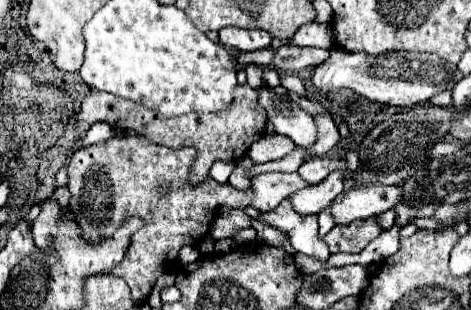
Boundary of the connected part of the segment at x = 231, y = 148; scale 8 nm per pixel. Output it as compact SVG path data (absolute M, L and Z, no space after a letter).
M246 84L246 86L236 88L234 102L226 110L206 112L206 114L192 112L192 114L182 114L176 118L158 116L152 110L148 110L140 104L132 104L130 100L116 98L114 94L94 92L94 94L84 98L74 130L82 138L90 130L90 126L96 122L106 122L118 130L134 130L134 134L148 138L152 144L162 144L162 146L168 146L172 150L188 148L188 146L196 148L196 158L194 158L194 164L190 166L190 174L188 174L190 184L196 186L210 176L208 172L216 160L222 160L222 162L236 160L238 162L240 158L246 156L250 144L254 140L258 140L260 130L264 132L264 128L266 128L266 114L264 114L264 108L258 104L256 90Z

